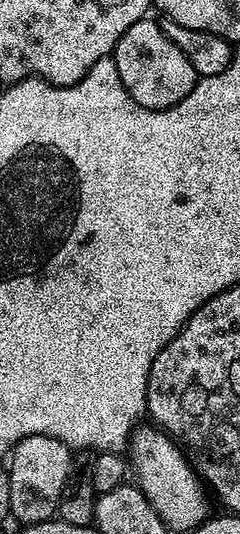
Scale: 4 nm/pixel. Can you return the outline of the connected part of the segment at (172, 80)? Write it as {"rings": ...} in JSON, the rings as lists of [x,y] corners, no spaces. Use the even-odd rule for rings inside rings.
{"rings":[[[151,20],[133,23],[133,27],[121,35],[113,56],[117,63],[117,75],[121,75],[125,91],[129,91],[137,104],[146,109],[168,109],[181,103],[181,99],[193,91],[197,75],[193,71],[193,63],[185,59],[181,47],[165,35],[162,24]]]}

